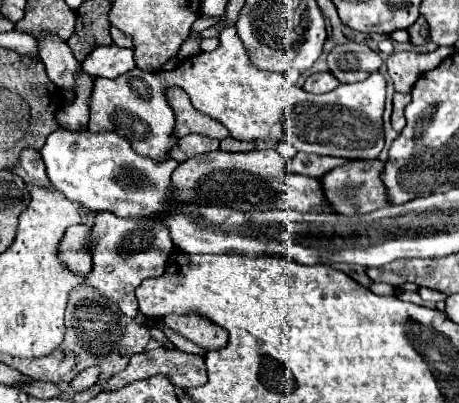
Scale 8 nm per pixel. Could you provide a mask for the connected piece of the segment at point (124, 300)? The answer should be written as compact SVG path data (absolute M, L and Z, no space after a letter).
M108 211L96 213L88 249L92 253L94 267L88 273L86 283L96 287L102 297L118 303L122 313L128 317L138 315L138 301L134 295L136 287L144 279L160 277L166 269L170 253L174 251L168 247L168 229L162 223L150 219L120 219Z

